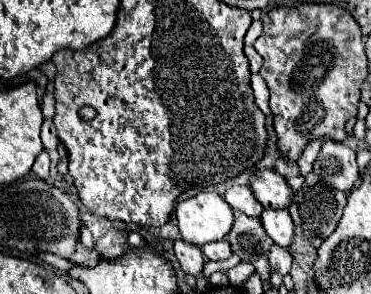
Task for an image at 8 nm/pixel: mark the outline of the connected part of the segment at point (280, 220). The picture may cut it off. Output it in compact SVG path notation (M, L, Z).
M264 210L260 218L268 236L284 250L290 250L294 244L294 222L288 210Z

